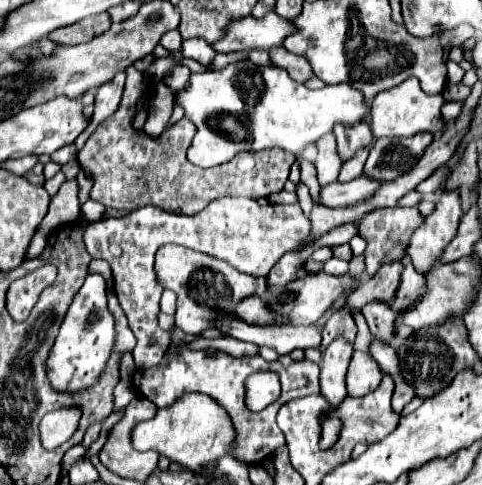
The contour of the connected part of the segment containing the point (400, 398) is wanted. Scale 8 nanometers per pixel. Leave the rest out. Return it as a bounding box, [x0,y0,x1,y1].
[392,383,414,414]

